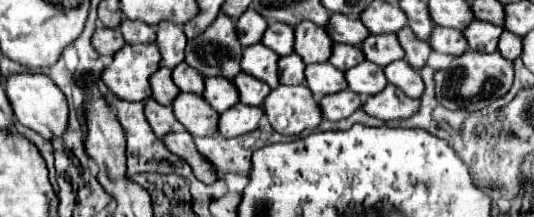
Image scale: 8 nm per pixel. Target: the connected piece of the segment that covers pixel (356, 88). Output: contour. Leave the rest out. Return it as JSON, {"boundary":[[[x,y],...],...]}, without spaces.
{"boundary":[[[360,62],[358,66],[344,72],[348,86],[352,92],[362,96],[374,96],[386,88],[386,74],[382,66],[374,66],[372,62]]]}

